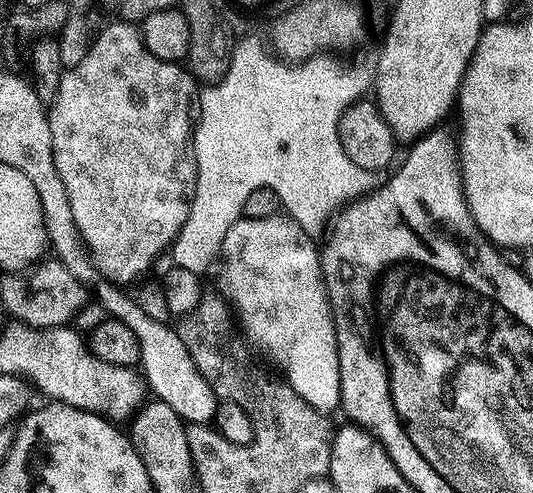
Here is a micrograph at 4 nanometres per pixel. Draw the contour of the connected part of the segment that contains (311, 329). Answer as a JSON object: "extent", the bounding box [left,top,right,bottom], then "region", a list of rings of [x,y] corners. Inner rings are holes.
{"extent":[219,213,341,413],"region":[[[277,213],[265,219],[245,219],[243,217],[236,220],[230,229],[226,229],[226,237],[220,246],[219,267],[220,267],[220,288],[219,294],[230,304],[235,318],[238,320],[239,330],[244,330],[243,338],[247,340],[253,348],[257,347],[268,359],[273,359],[280,366],[279,374],[290,384],[295,393],[308,402],[316,411],[331,413],[336,407],[341,406],[340,401],[340,370],[338,369],[338,349],[336,348],[336,326],[332,323],[332,307],[328,304],[328,294],[324,288],[324,274],[320,268],[320,252],[313,236],[307,235],[300,226],[293,220]]]}

